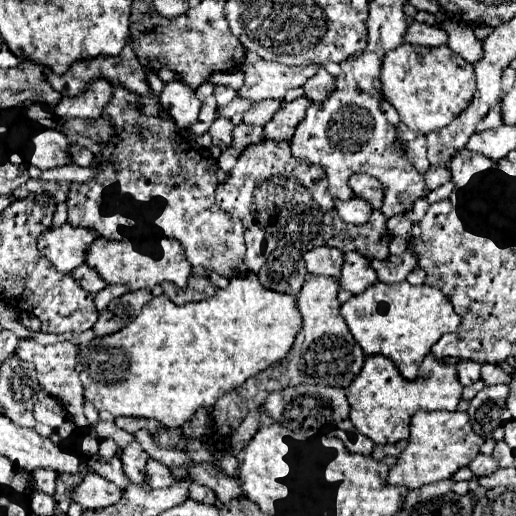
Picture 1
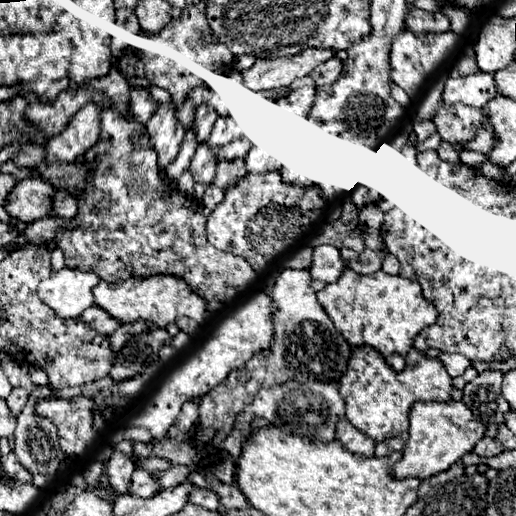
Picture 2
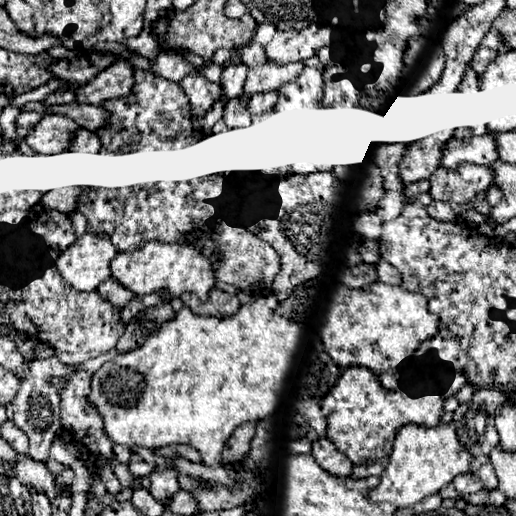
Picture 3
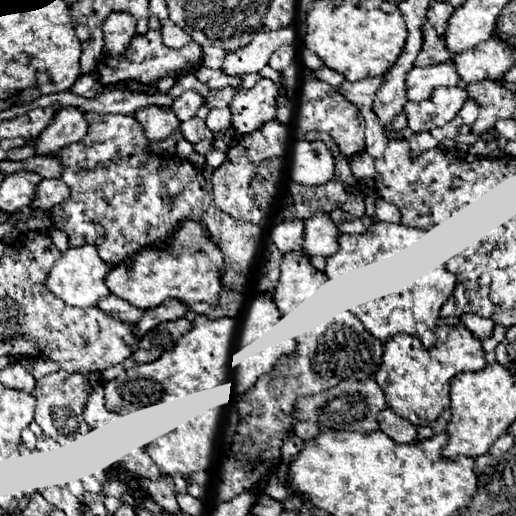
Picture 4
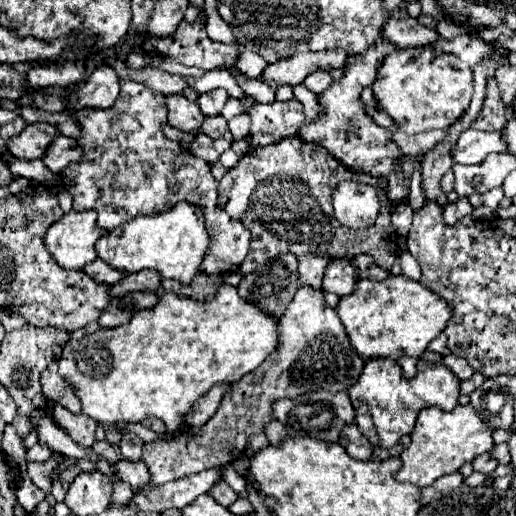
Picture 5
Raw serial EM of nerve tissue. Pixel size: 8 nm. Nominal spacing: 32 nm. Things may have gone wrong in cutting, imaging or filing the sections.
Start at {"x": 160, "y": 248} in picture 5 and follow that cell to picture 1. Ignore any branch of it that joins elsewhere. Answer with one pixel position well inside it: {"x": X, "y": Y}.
{"x": 138, "y": 264}

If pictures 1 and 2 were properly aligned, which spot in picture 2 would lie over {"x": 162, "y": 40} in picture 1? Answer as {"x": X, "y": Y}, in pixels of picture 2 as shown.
{"x": 146, "y": 60}

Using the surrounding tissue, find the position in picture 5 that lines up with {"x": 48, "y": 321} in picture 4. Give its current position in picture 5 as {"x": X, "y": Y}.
{"x": 33, "y": 278}

